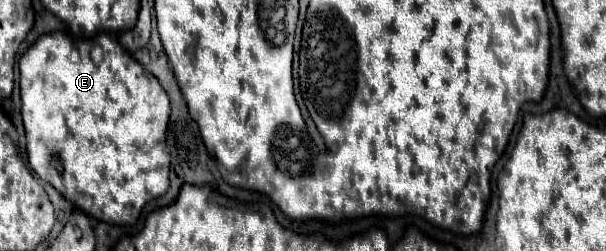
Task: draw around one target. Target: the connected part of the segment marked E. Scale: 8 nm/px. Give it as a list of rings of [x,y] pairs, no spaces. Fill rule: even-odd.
[[[59,31],[47,33],[47,35],[41,35],[25,51],[25,55],[19,61],[19,73],[21,73],[19,85],[21,85],[21,101],[23,101],[21,115],[23,115],[25,133],[27,133],[27,159],[29,159],[29,165],[33,167],[33,171],[37,173],[37,177],[41,177],[45,183],[53,185],[67,201],[71,201],[77,209],[81,209],[89,217],[95,217],[95,219],[111,223],[111,225],[133,225],[139,219],[141,209],[147,201],[157,199],[167,193],[167,189],[169,189],[169,151],[167,151],[166,135],[169,124],[169,99],[167,99],[167,93],[163,91],[163,87],[159,87],[159,81],[141,63],[137,63],[129,51],[123,51],[119,41],[111,39],[107,33],[101,33],[95,39],[85,39],[85,41],[73,39]],[[93,45],[103,47],[103,61],[99,61],[99,63],[95,63],[91,59]]]

